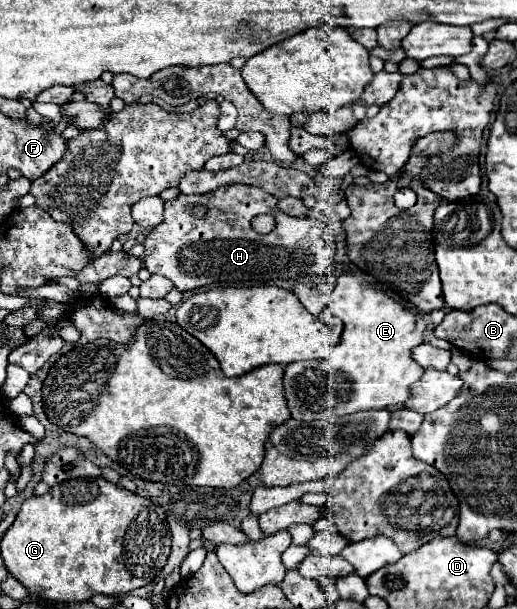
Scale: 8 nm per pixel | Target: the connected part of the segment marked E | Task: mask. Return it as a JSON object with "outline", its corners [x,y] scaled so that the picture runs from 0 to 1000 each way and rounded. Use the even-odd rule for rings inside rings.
{"outline":[[[658,452],[642,478],[638,494],[642,514],[665,527],[665,547],[658,567],[650,567],[631,593],[573,593],[549,606],[549,649],[557,655],[557,672],[569,688],[607,691],[642,688],[700,672],[739,672],[770,668],[793,652],[793,632],[812,626],[820,606],[797,589],[797,573],[820,563],[824,524],[816,514],[781,504],[743,478],[700,461],[692,452]]]}

